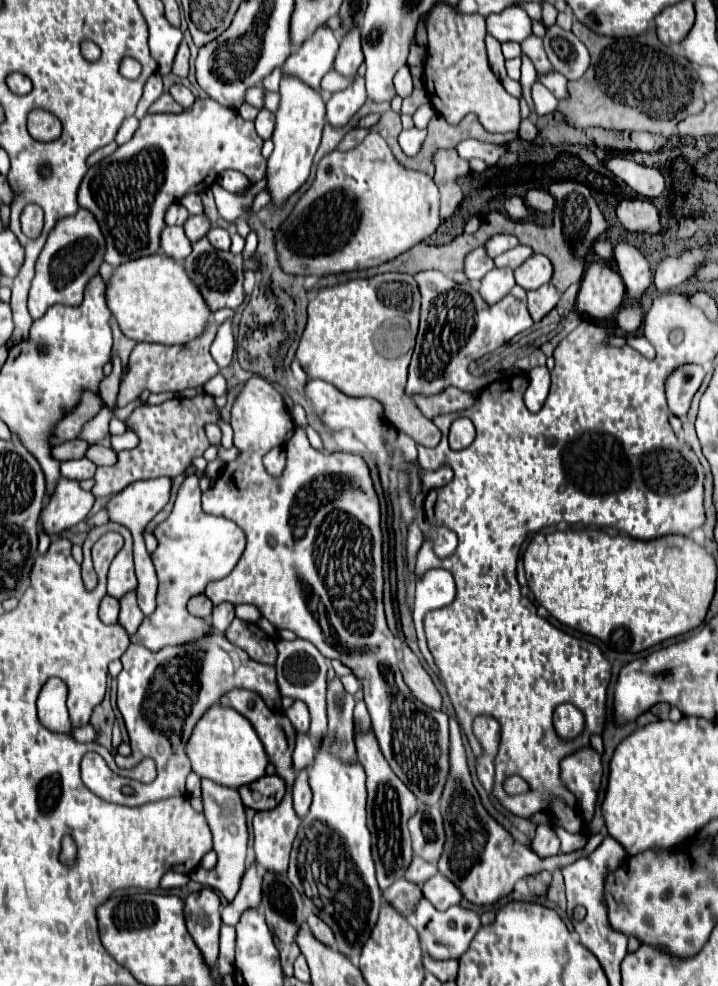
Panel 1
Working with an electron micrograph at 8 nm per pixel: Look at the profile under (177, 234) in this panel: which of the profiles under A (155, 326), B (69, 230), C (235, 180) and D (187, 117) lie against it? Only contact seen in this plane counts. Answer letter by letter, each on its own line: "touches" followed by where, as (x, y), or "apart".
A: touches (171, 256)
B: apart
C: apart
D: touches (159, 238)

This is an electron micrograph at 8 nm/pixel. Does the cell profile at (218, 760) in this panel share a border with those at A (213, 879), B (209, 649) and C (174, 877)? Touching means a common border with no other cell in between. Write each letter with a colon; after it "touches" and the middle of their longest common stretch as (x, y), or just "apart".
A: touches (219, 784)
B: touches (191, 735)
C: apart

